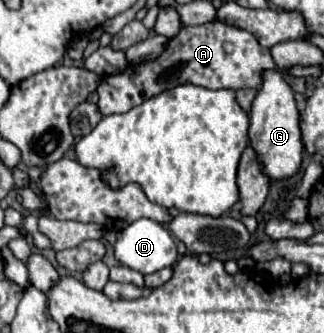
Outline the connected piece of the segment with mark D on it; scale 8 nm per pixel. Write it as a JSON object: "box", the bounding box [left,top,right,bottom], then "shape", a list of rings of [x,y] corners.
{"box":[114,219,178,275],"shape":[[[138,219],[138,221],[130,223],[128,227],[124,227],[122,231],[118,231],[114,253],[122,265],[126,265],[134,271],[140,271],[142,275],[156,273],[164,267],[174,267],[174,263],[178,259],[174,237],[170,235],[170,231],[164,225],[160,225],[152,219]]]}

